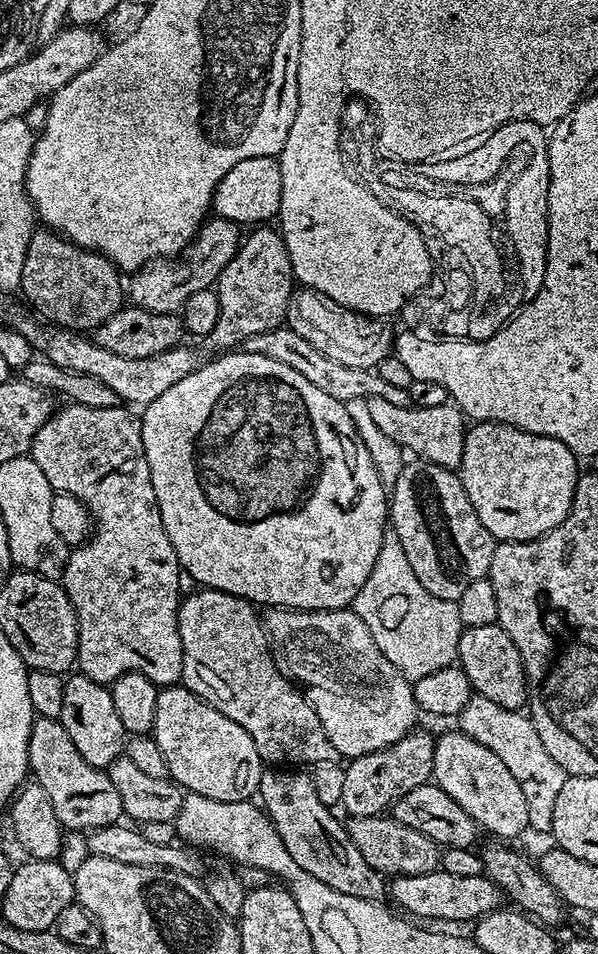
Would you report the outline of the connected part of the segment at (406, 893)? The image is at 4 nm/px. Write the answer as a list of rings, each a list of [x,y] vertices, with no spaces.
[[[442,870],[417,876],[398,876],[390,884],[391,899],[396,899],[397,909],[405,908],[420,920],[469,920],[475,922],[481,916],[495,912],[501,907],[502,891],[499,885],[487,876],[454,878]]]

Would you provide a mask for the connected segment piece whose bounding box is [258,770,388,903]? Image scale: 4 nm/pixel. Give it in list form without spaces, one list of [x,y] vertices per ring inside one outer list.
[[[261,771],[258,793],[259,803],[274,822],[290,858],[294,858],[295,864],[306,870],[311,877],[346,894],[349,899],[381,903],[388,894],[385,877],[374,871],[358,848],[353,846],[347,827],[342,824],[339,826],[334,816],[336,814],[319,798],[311,777],[307,773],[296,772],[299,771]]]

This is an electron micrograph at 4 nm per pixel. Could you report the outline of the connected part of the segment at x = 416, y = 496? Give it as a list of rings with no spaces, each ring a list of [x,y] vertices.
[[[419,458],[405,463],[398,482],[390,490],[390,528],[398,534],[402,550],[406,550],[410,570],[430,594],[455,601],[470,582],[487,577],[497,541],[482,526],[453,469]]]

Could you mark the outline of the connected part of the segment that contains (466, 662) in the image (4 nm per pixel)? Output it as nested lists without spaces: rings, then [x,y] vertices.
[[[499,624],[465,628],[460,634],[457,655],[459,667],[467,675],[472,689],[477,695],[489,698],[502,709],[521,711],[525,707],[527,703],[527,680],[524,679],[524,662],[521,658],[521,652],[514,644],[514,640],[502,630]]]

